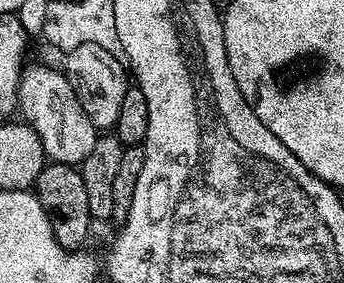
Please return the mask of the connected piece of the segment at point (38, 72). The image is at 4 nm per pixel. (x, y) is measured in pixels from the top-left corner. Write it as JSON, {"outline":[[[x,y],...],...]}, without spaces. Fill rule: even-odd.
{"outline":[[[27,67],[20,79],[18,105],[25,123],[31,125],[42,140],[44,155],[51,163],[78,166],[97,145],[99,129],[90,122],[89,115],[82,108],[74,88],[61,69]]]}

